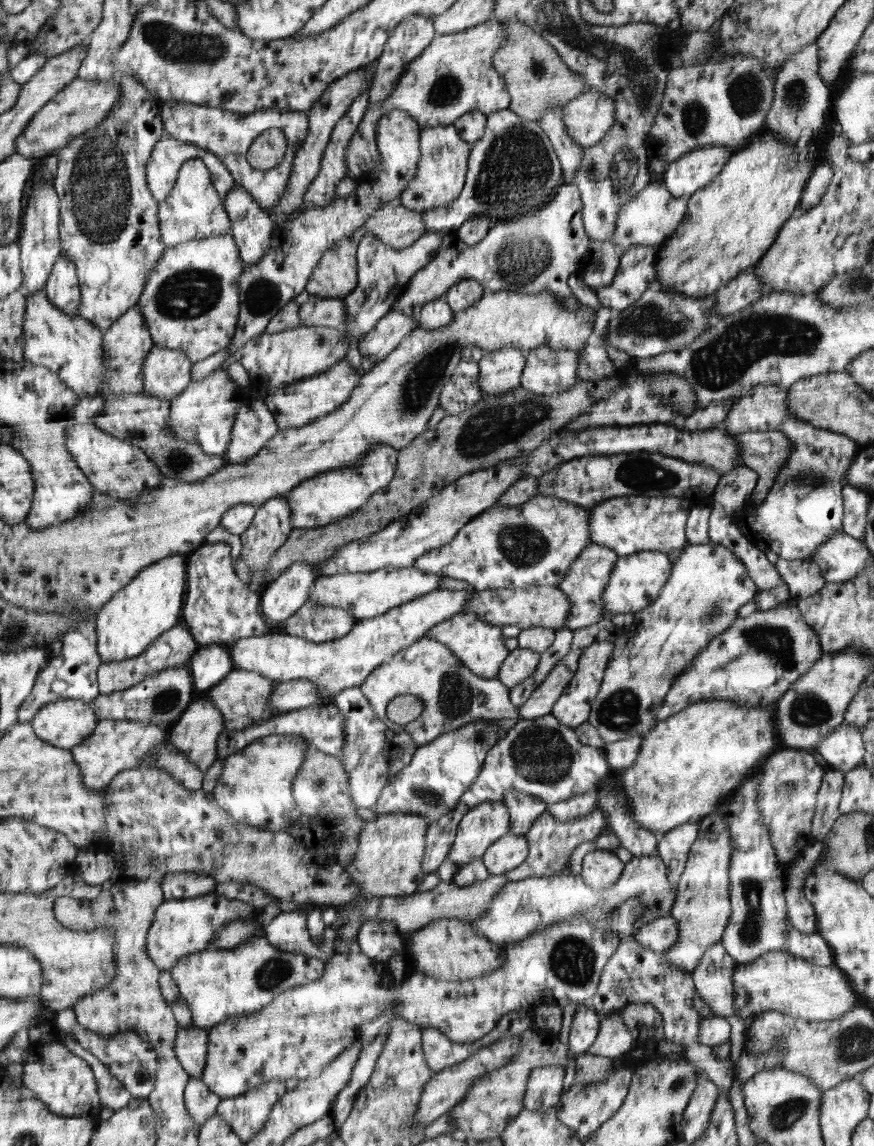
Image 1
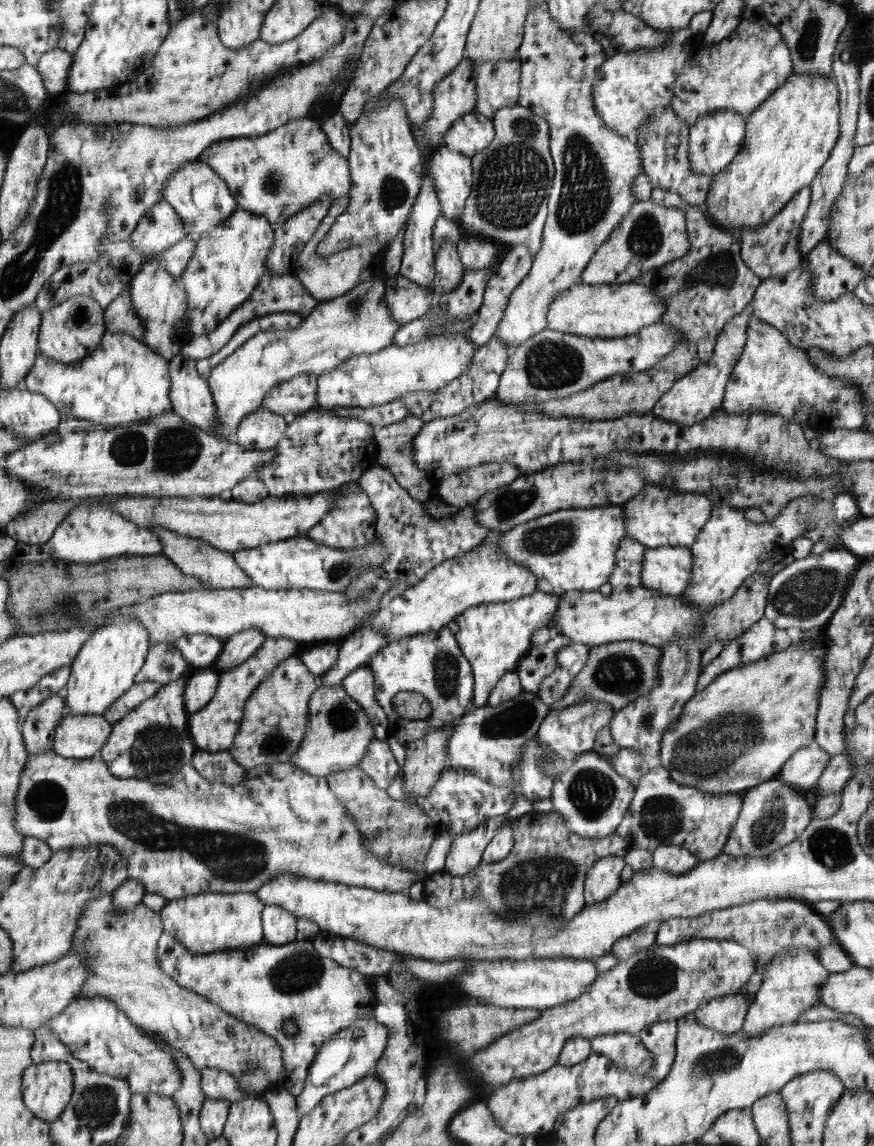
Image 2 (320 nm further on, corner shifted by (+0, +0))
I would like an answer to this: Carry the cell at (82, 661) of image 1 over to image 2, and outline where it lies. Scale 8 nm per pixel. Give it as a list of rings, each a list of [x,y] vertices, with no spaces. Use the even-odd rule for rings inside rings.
[[[56,692],[27,713],[21,725],[21,734],[28,756],[39,755],[52,749],[53,729],[66,712],[63,697],[63,692]]]

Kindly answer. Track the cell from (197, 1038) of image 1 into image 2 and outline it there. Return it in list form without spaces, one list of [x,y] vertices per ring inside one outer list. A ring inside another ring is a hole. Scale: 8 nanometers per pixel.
[[[203,1068],[201,1071],[201,1089],[205,1099],[225,1099],[230,1103],[242,1101],[245,1098],[261,1098],[253,1096],[239,1088],[239,1084],[225,1071]]]

